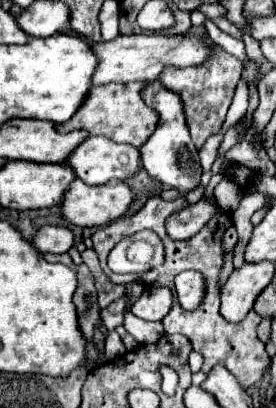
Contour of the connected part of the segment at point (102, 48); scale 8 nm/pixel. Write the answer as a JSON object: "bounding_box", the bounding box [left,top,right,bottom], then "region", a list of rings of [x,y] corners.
{"bounding_box":[92,34,210,84],"region":[[[140,34],[140,36],[118,36],[110,42],[92,44],[98,58],[96,72],[92,74],[92,84],[110,84],[110,82],[148,82],[156,80],[164,66],[172,64],[176,68],[198,66],[210,56],[210,48],[198,38],[188,36],[164,36],[164,34]]]}

